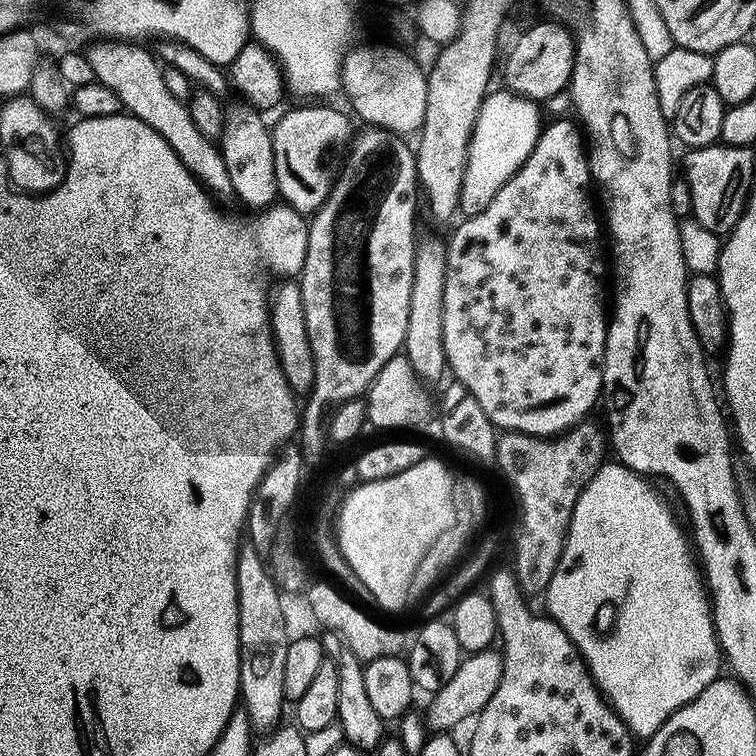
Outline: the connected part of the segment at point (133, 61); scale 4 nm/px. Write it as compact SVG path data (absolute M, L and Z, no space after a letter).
M97 39L89 43L86 54L90 58L90 67L96 75L95 83L102 86L110 86L114 94L118 94L121 109L127 115L138 118L150 126L178 154L178 162L190 170L190 174L203 188L207 188L213 197L232 196L230 186L230 173L226 171L226 162L222 158L219 147L215 141L206 138L194 126L194 118L190 118L190 110L187 103L174 94L170 94L170 89L166 86L164 68L161 61L157 59L151 51L136 42L125 42L120 39Z

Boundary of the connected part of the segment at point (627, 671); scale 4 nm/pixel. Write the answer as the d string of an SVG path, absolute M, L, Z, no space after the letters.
M605 462L601 464L594 478L590 478L590 482L582 490L576 505L572 507L572 517L564 539L560 561L542 596L542 600L548 603L547 615L556 620L558 626L562 626L562 630L570 638L570 642L574 642L596 687L604 695L604 699L611 704L616 714L622 718L628 731L636 738L640 736L647 738L654 735L679 708L686 706L694 698L698 698L698 694L702 694L702 690L706 690L706 686L710 686L710 682L714 682L721 675L720 664L722 668L720 643L716 640L716 628L712 625L710 596L706 591L701 573L698 571L689 537L685 529L684 532L680 529L680 524L676 521L675 514L668 509L667 502L647 483L651 484L641 473L631 472L622 463Z

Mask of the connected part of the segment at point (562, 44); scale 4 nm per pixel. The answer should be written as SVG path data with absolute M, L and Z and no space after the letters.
M552 22L556 24L532 24L516 41L512 44L512 49L508 52L508 57L504 60L504 84L503 87L507 91L514 92L518 96L524 96L528 100L534 100L537 102L543 102L544 100L551 98L554 94L558 94L559 91L567 89L572 82L572 67L576 61L576 42L571 32L568 31L567 27L560 22Z

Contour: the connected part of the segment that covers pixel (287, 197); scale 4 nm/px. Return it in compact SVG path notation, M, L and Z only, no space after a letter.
M320 102L309 104L312 104L309 108L290 109L276 125L273 123L270 128L274 146L274 174L278 182L279 199L301 214L316 212L322 206L322 202L326 202L354 135L351 122L338 109L323 108L320 105L323 103Z

